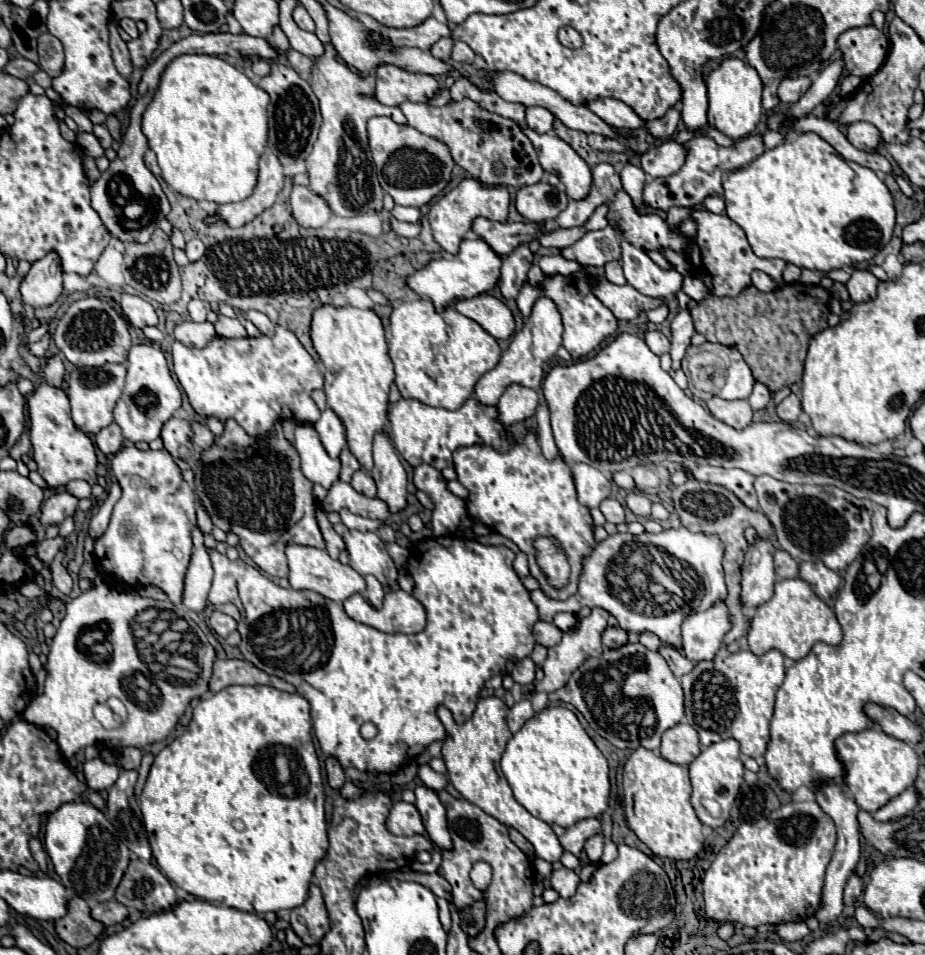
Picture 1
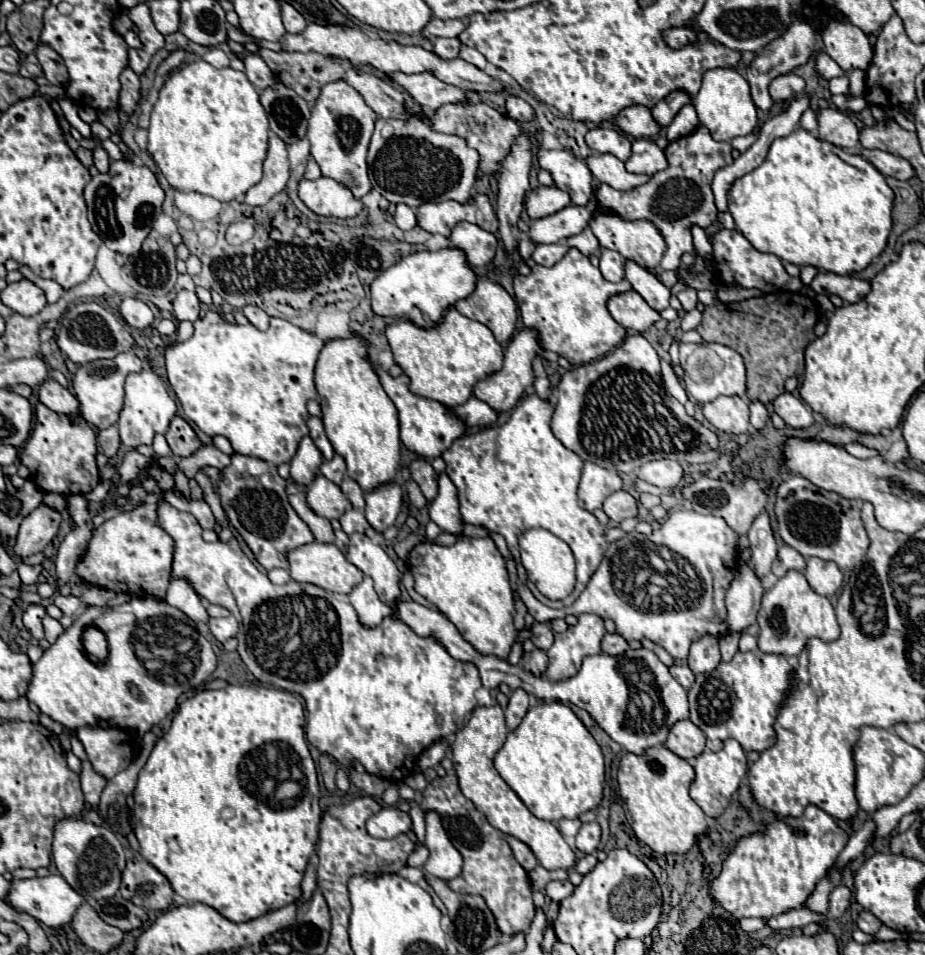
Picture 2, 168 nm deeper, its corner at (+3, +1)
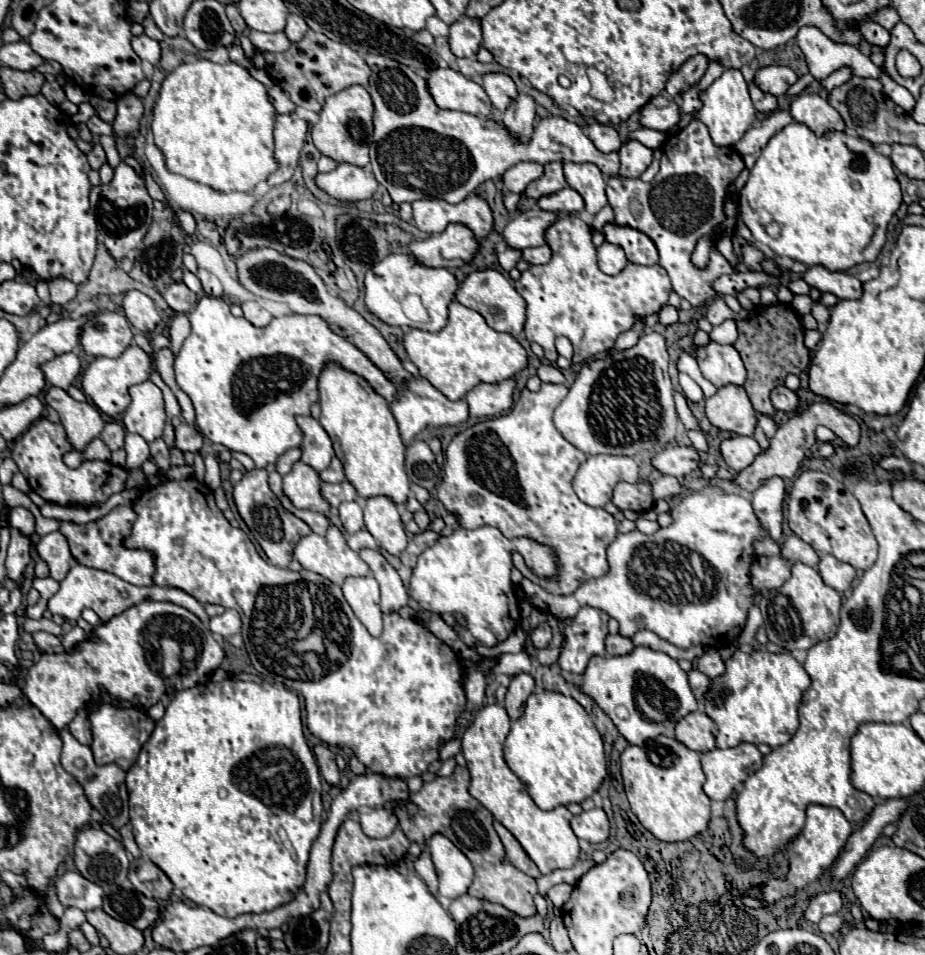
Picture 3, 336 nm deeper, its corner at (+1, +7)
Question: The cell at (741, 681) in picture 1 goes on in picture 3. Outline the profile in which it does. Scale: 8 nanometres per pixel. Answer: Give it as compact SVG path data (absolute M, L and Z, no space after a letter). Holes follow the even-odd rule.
M736 649L724 665L726 671L710 681L708 693L702 701L706 715L718 727L716 745L724 749L742 741L754 745L766 743L770 747L788 743L798 729L798 705L812 683L802 663L790 653L768 653L764 649L744 653Z

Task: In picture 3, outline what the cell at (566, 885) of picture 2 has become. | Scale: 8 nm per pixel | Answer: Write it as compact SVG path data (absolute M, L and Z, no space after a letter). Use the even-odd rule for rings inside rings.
M560 883L560 885L554 885L550 891L548 891L548 899L554 903L554 907L562 907L568 899L570 899L570 893L572 893L572 885L568 883Z

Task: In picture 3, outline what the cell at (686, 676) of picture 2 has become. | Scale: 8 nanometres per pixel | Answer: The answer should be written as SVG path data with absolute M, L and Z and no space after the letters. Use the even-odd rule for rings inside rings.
M690 669L688 671L688 681L690 681L692 693L696 695L696 699L702 699L706 689L708 689L708 685L710 685L710 679L704 673L700 673L698 669Z

